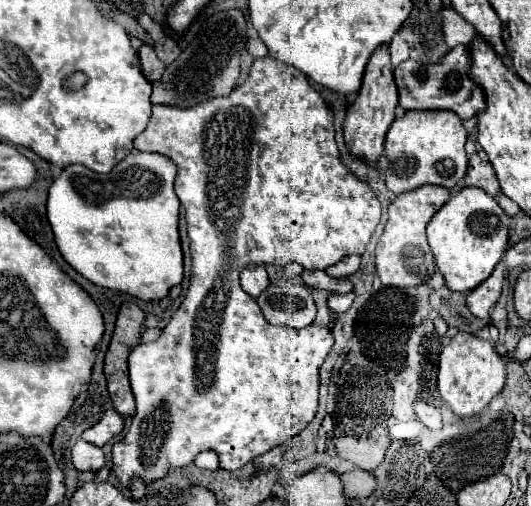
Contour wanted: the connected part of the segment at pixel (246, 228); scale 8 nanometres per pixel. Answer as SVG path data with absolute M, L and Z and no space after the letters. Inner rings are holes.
M271 56L265 58L255 58L251 72L247 80L237 86L229 96L223 98L209 98L199 102L197 106L191 108L177 108L177 106L163 106L155 104L153 114L149 120L149 126L135 138L135 148L137 150L147 150L147 152L159 152L167 158L171 158L177 164L177 178L175 178L175 192L181 200L181 206L185 208L185 218L187 218L187 234L191 240L191 258L193 258L193 268L191 268L191 282L187 290L187 298L181 302L179 310L173 314L169 324L163 328L161 336L155 342L141 342L137 344L131 354L129 354L129 380L131 380L131 390L137 402L137 414L133 416L131 428L125 434L123 440L115 442L113 446L113 472L121 478L125 486L129 486L131 476L139 476L143 480L157 480L163 478L169 470L179 468L179 466L189 466L193 458L203 452L203 450L213 450L219 456L219 468L223 470L239 470L253 458L269 452L271 448L287 442L291 436L299 434L315 416L317 412L317 392L319 392L319 368L325 362L329 350L333 348L333 336L327 328L311 324L307 328L295 330L289 326L273 326L269 324L257 302L245 294L239 286L239 272L249 266L249 264L273 264L275 266L287 266L289 262L299 262L305 268L319 268L325 270L333 264L337 264L341 258L349 254L363 254L375 226L379 224L381 218L381 204L377 200L375 190L369 186L367 180L357 178L349 168L343 166L339 148L335 144L335 130L333 130L333 110L329 102L323 98L321 92L317 92L311 84L309 78L303 76L299 70L293 66L287 66L285 62L279 62Z

